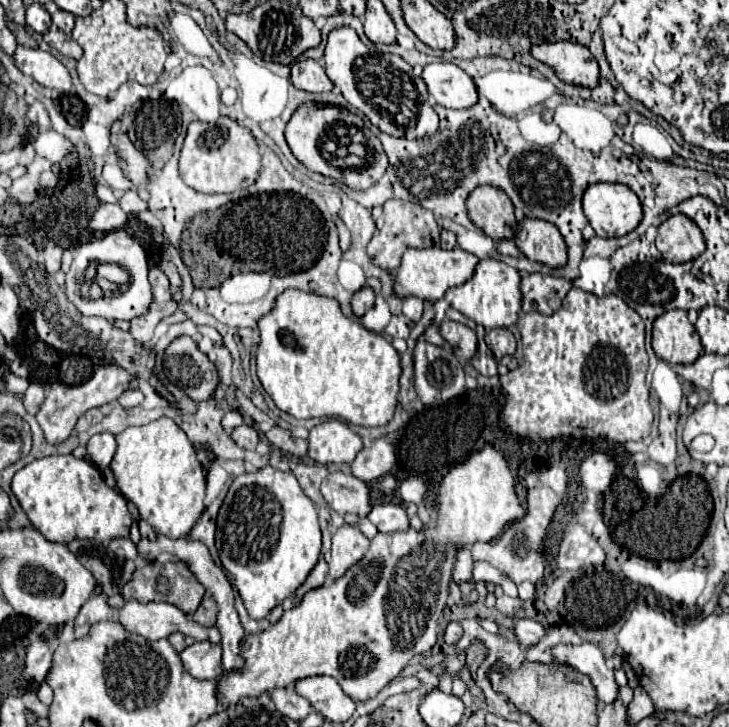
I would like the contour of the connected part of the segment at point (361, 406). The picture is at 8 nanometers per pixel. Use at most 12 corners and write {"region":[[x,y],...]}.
{"region":[[287,290],[259,320],[279,410],[370,445],[401,364],[337,302]]}

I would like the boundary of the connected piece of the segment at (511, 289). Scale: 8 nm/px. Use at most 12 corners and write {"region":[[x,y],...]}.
{"region":[[487,258],[449,306],[475,324],[507,328],[521,312],[519,272]]}

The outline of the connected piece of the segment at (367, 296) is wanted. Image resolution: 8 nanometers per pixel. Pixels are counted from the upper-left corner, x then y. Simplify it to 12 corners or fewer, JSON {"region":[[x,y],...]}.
{"region":[[369,286],[351,298],[355,316],[363,316],[375,304],[375,292]]}

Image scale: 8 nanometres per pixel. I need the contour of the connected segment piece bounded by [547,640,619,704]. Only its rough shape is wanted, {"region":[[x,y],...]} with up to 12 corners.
{"region":[[557,642],[547,652],[587,674],[607,704],[619,694],[602,652],[591,643]]}

